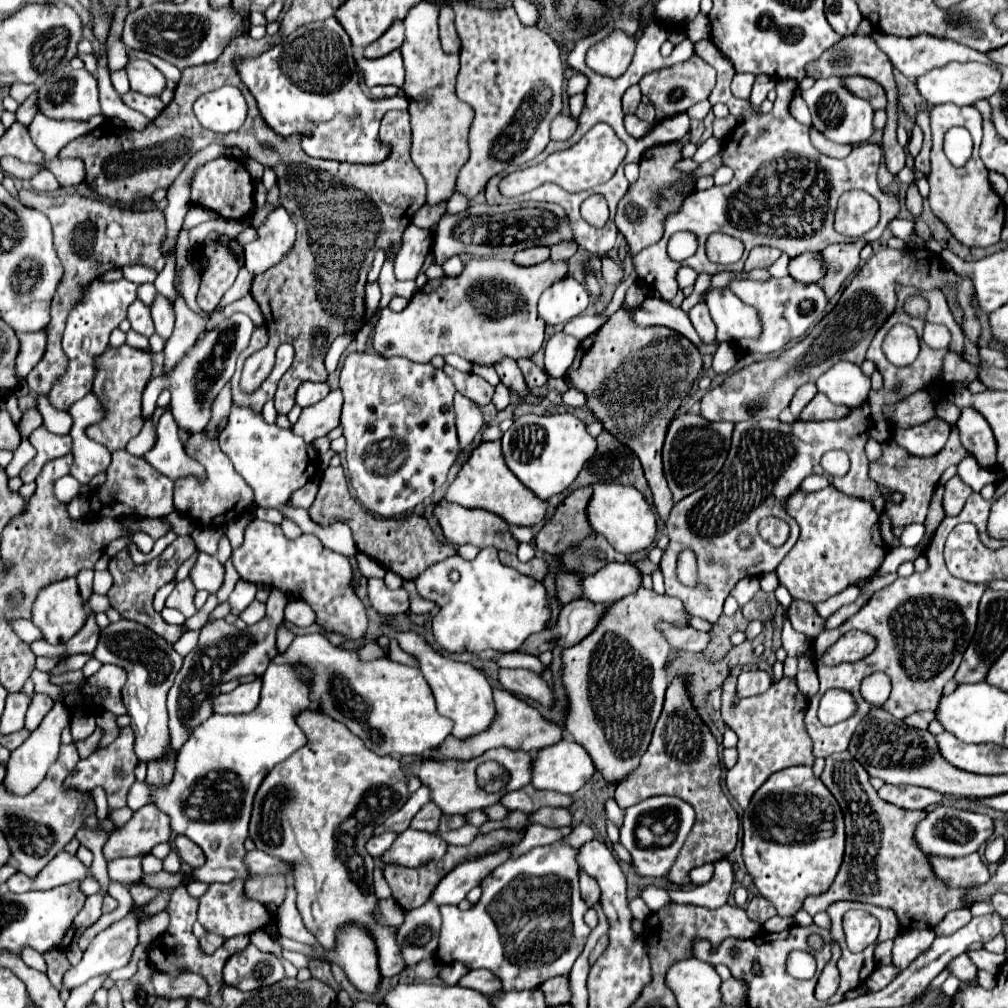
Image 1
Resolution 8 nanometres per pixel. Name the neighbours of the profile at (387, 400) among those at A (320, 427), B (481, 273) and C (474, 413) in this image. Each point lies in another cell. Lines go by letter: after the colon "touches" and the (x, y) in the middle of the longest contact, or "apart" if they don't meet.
A: touches (342, 405)
B: touches (399, 356)
C: touches (454, 420)

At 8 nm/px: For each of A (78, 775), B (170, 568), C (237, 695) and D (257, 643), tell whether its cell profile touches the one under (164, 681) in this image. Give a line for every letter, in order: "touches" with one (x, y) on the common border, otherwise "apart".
A: touches (132, 743)
B: touches (148, 628)
C: apart
D: touches (166, 703)

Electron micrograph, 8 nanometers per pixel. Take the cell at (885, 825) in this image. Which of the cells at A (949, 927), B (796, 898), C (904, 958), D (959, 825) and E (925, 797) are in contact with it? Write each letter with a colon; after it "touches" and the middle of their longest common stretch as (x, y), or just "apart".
A: touches (947, 913)
B: touches (844, 844)
C: touches (917, 928)
D: touches (913, 833)
E: touches (898, 806)

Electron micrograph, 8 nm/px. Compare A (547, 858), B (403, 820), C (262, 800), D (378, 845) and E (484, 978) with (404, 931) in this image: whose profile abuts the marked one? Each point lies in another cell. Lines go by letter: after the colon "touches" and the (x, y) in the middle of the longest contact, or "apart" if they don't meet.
A: touches (439, 930)
B: apart
C: touches (402, 949)
D: apart
E: apart

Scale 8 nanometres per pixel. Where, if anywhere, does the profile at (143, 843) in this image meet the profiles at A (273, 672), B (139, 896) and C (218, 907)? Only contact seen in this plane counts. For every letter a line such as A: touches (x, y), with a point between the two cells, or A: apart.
A: touches (161, 812)
B: apart
C: apart

